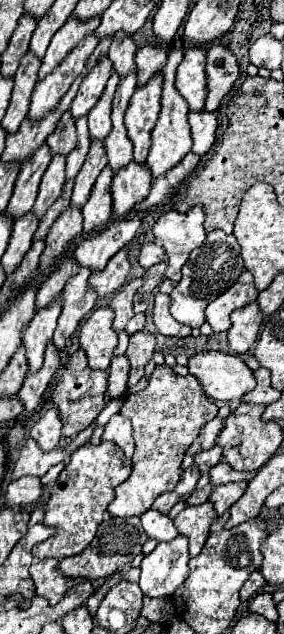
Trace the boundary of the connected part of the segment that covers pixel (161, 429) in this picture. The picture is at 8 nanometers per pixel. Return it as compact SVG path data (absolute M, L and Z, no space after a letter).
M157 365L147 389L127 395L119 413L133 423L133 473L115 489L115 499L107 511L113 517L133 517L143 515L157 495L175 489L177 481L181 479L179 465L185 451L199 437L203 423L217 417L217 405L203 395L199 379L193 375L181 377L169 365Z

